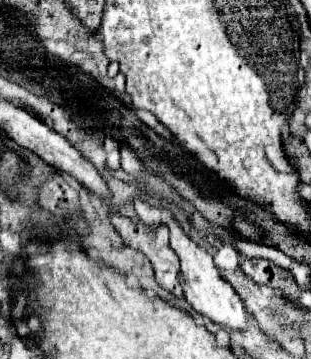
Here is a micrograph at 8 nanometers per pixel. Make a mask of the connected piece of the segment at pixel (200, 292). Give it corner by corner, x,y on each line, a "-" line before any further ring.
141,198
135,200
135,212
139,214
139,218
147,224
159,224
159,222
165,222
171,230
171,248
175,250
175,254
179,256
181,260
181,272
183,272
183,286
185,286
185,300
205,318
209,318
213,324
221,326
221,328
231,328
231,330
247,330
247,324
249,324
249,318
247,318
247,310
241,302
241,298
237,296
237,292
233,290
233,286
229,282
225,282
219,274
219,270
215,268
213,264
213,258
209,252
205,252
203,248
199,248
189,236
183,234
183,230
177,226
177,222
173,220
173,214
167,212
167,210
157,210
157,208
151,208
149,204
145,204

